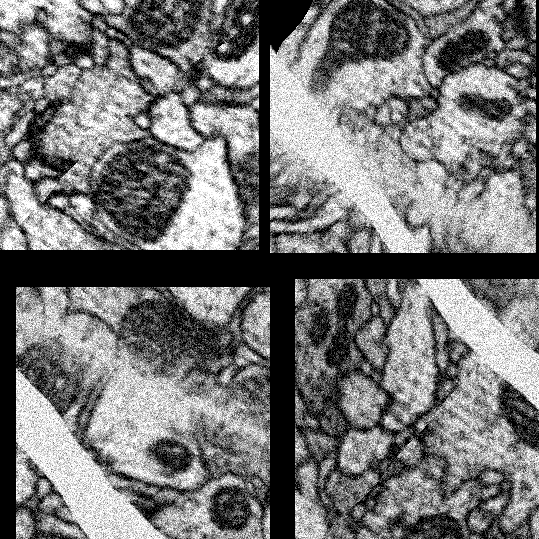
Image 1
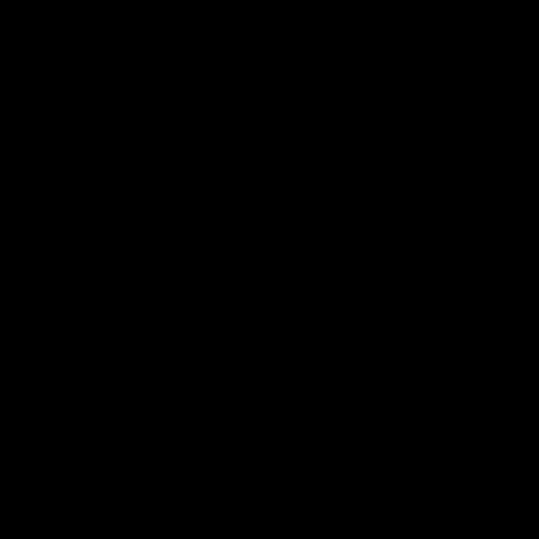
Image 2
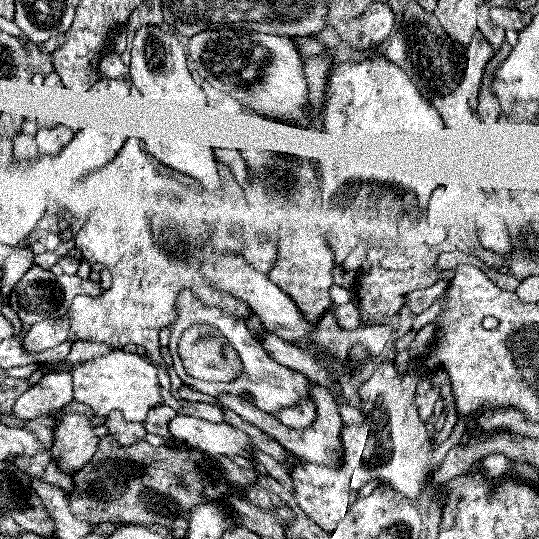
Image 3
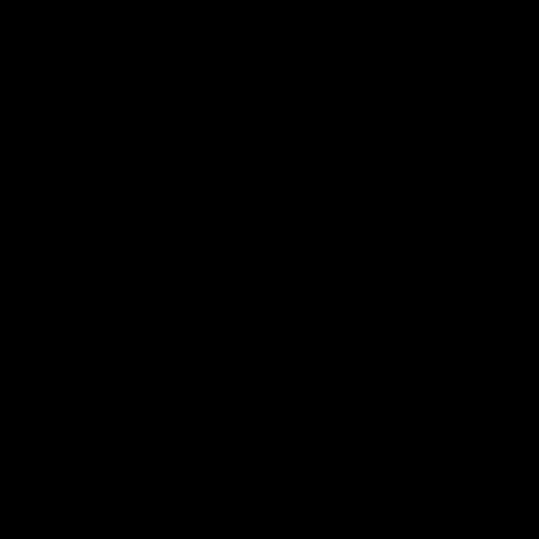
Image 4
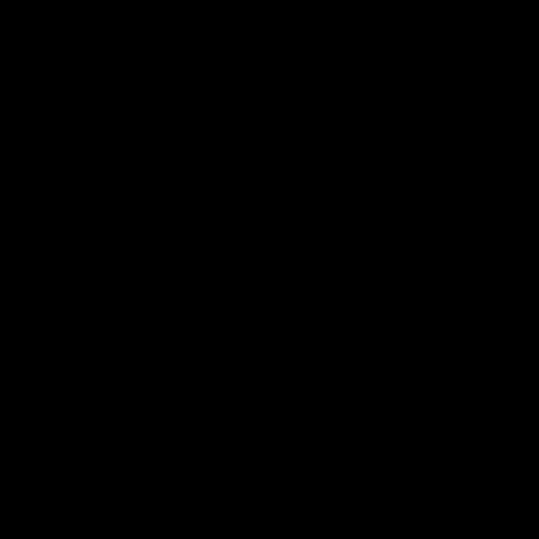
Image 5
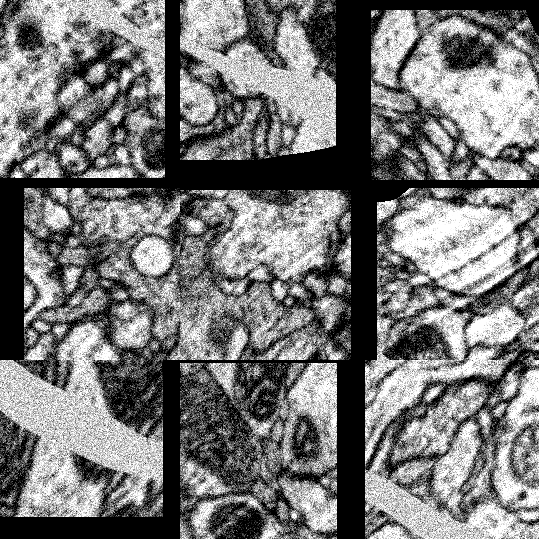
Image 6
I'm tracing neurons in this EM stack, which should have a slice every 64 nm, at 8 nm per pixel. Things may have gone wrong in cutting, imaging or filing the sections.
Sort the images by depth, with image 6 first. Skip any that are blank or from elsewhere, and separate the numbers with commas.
6, 3, 1

